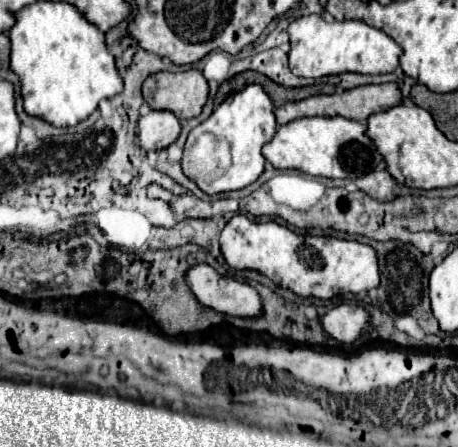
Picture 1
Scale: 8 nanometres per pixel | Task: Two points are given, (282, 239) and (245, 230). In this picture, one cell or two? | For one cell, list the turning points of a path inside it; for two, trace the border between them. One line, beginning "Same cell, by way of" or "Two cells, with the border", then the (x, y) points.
Same cell, by way of (264, 235)

